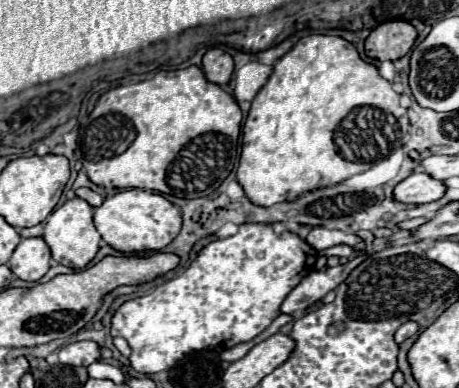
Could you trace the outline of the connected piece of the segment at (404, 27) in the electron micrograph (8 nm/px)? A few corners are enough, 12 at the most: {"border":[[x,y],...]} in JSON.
{"border":[[407,21],[377,25],[365,39],[371,59],[399,59],[417,39]]}

